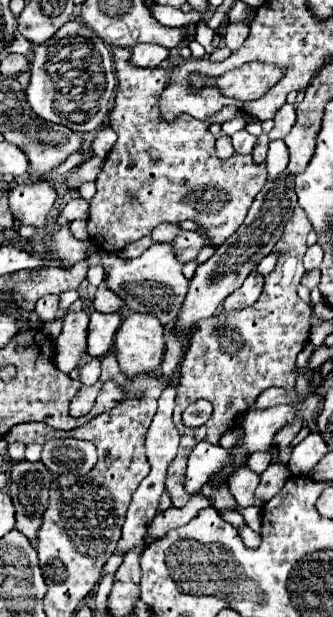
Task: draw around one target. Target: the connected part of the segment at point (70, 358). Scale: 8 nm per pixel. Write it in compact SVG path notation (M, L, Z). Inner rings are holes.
M68 312L62 322L62 332L56 338L56 366L70 374L70 370L80 366L82 356L86 354L86 330L88 314L86 312Z

